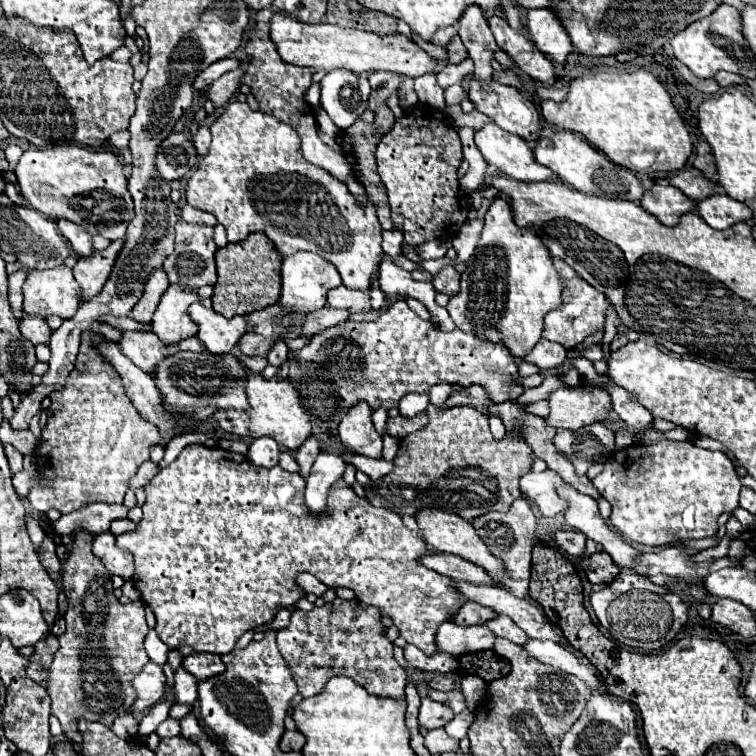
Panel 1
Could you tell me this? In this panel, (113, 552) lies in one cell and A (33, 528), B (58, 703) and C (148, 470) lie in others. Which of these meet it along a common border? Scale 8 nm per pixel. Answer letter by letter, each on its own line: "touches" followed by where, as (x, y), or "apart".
A: apart
B: touches (98, 557)
C: apart

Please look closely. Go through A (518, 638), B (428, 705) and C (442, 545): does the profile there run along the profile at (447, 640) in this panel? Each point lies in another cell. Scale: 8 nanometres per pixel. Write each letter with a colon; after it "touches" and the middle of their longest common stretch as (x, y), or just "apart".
A: touches (491, 630)
B: apart
C: apart

